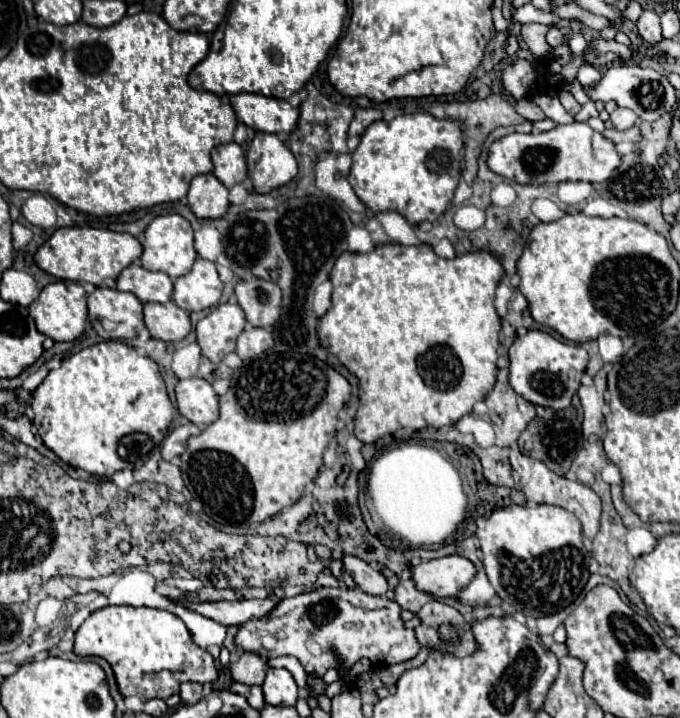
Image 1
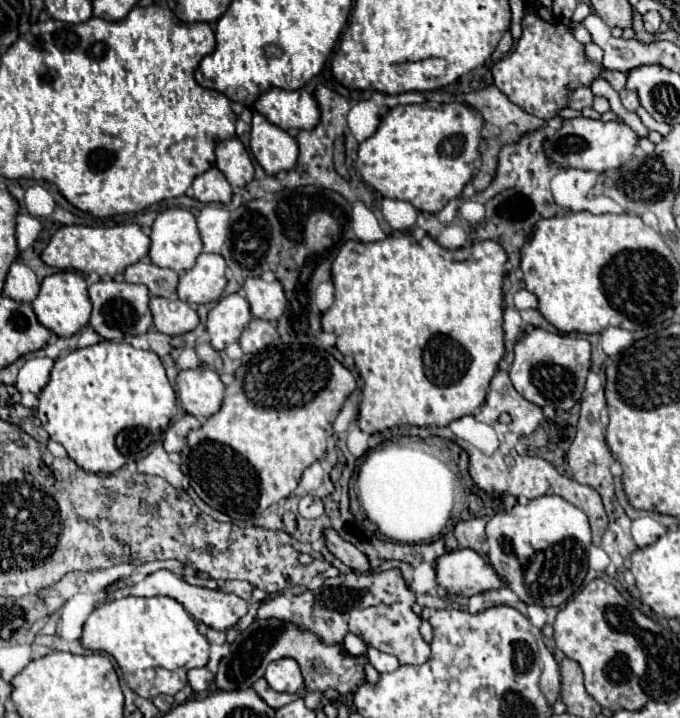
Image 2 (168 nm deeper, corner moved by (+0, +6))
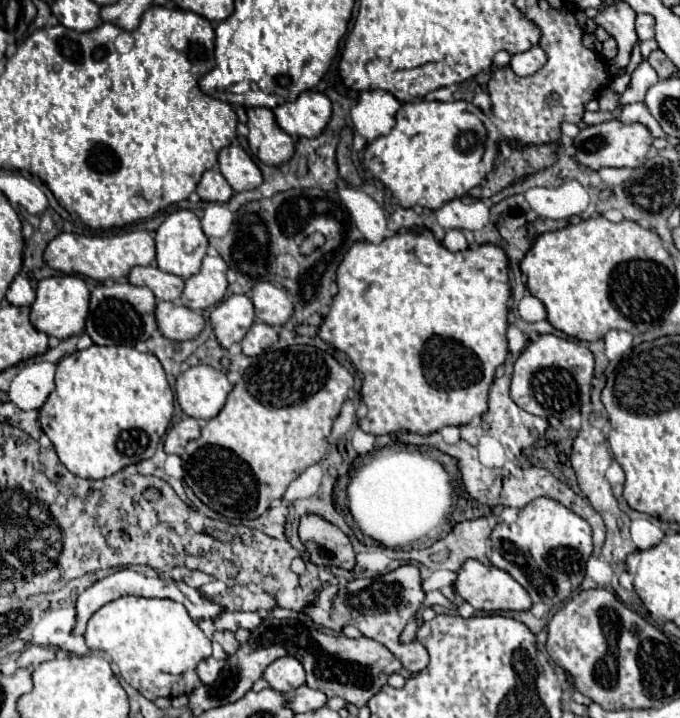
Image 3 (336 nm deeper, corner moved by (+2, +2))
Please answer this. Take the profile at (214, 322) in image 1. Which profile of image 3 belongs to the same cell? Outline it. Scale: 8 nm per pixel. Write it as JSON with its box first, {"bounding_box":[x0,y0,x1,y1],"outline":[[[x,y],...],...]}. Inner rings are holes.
{"bounding_box":[210,295,254,349],"outline":[[[230,295],[210,313],[210,325],[214,329],[216,341],[224,349],[230,349],[232,343],[238,343],[252,323],[254,307],[246,295]]]}

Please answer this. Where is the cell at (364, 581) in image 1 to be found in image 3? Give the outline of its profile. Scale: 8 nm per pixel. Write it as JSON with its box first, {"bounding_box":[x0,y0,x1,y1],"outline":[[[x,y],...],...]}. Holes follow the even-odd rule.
{"bounding_box":[300,515,356,569],"outline":[[[304,515],[300,519],[300,539],[306,545],[310,561],[314,565],[336,565],[342,569],[354,569],[356,553],[350,539],[326,519],[318,515]]]}

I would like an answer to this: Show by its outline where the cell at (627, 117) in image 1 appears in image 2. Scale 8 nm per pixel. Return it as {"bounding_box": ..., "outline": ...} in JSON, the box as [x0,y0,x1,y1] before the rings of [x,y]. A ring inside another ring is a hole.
{"bounding_box":[620,89,640,111],"outline":[[[624,89],[624,91],[620,91],[620,97],[622,97],[622,103],[624,103],[624,107],[626,107],[626,109],[630,109],[630,111],[636,111],[636,109],[640,107],[640,101],[638,101],[638,95],[636,95],[636,91]]]}

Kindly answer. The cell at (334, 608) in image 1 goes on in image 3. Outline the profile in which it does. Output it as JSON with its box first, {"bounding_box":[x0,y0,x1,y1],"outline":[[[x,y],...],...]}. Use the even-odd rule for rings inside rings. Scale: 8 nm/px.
{"bounding_box":[300,565,428,673],"outline":[[[402,565],[374,579],[352,579],[340,587],[330,585],[322,589],[318,599],[312,605],[304,607],[300,613],[308,615],[316,625],[322,625],[332,631],[342,631],[346,625],[358,627],[362,635],[376,639],[378,643],[388,647],[388,651],[392,651],[392,655],[400,659],[404,669],[418,673],[428,665],[428,651],[418,641],[412,641],[408,645],[400,643],[400,633],[404,631],[410,617],[416,615],[422,601],[424,601],[424,591],[420,587],[418,569],[414,565]]]}

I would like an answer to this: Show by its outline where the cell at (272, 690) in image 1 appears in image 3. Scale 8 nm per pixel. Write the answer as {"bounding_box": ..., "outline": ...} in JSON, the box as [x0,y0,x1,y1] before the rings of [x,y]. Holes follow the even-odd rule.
{"bounding_box":[264,655,306,693],"outline":[[[286,655],[266,667],[264,679],[270,683],[270,687],[274,691],[286,693],[286,691],[292,691],[292,689],[304,685],[306,675],[304,675],[304,667],[300,665],[300,661]]]}

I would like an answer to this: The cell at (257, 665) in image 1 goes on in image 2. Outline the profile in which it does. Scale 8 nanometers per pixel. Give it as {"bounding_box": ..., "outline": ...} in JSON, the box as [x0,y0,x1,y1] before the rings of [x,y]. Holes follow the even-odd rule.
{"bounding_box":[216,619,368,693],"outline":[[[256,619],[246,631],[242,631],[236,641],[230,645],[230,655],[224,657],[218,665],[216,673],[216,689],[220,691],[240,691],[252,687],[254,681],[258,681],[264,675],[264,669],[270,661],[292,657],[298,661],[306,691],[326,691],[336,689],[338,693],[354,693],[362,683],[366,683],[364,667],[368,663],[368,655],[350,655],[344,651],[342,643],[326,645],[320,641],[320,637],[312,631],[300,629],[298,625],[290,621],[280,619]]]}

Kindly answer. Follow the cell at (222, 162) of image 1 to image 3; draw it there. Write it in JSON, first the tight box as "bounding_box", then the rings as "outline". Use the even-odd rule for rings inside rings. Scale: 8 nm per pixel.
{"bounding_box":[218,145,262,191],"outline":[[[230,145],[224,147],[224,151],[220,151],[218,169],[234,191],[256,189],[262,183],[260,169],[240,145]]]}

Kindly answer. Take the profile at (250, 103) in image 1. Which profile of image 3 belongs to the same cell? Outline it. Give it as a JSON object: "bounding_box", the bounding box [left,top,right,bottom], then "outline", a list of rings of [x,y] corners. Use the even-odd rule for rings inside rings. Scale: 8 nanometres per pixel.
{"bounding_box":[272,91,332,137],"outline":[[[304,91],[294,101],[272,109],[278,127],[292,137],[316,137],[326,127],[332,105],[330,99],[318,91]]]}

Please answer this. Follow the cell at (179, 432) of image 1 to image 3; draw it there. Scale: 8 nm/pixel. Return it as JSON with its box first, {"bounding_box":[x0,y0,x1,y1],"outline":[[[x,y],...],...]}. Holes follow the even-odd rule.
{"bounding_box":[164,417,200,455],"outline":[[[184,417],[178,423],[174,423],[172,429],[168,431],[166,441],[164,441],[164,451],[174,453],[174,455],[182,455],[186,443],[196,439],[198,435],[200,435],[198,421],[192,419],[192,417]]]}

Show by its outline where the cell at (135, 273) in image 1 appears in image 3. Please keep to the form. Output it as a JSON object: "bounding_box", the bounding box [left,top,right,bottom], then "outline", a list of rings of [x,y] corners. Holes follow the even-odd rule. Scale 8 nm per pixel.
{"bounding_box":[128,263,184,301],"outline":[[[154,263],[144,267],[134,267],[128,275],[128,281],[132,285],[148,287],[160,301],[176,301],[184,289],[184,281],[180,277],[160,271],[158,265]]]}

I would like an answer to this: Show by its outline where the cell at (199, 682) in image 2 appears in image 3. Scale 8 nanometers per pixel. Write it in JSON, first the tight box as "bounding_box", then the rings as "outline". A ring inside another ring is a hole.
{"bounding_box":[196,657,224,685],"outline":[[[208,657],[208,659],[204,659],[204,661],[200,661],[200,663],[198,663],[196,673],[198,673],[200,681],[202,681],[204,685],[208,685],[208,683],[214,683],[214,679],[218,677],[218,673],[220,673],[222,665],[224,665],[222,661],[216,661],[214,657]]]}

